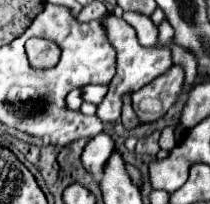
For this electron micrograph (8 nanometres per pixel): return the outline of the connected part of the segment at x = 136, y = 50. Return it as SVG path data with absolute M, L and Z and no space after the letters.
M108 17L104 21L104 27L106 27L106 33L108 33L108 39L110 43L114 45L116 53L118 53L118 71L116 71L116 77L112 79L112 83L108 85L108 95L104 97L104 101L98 105L98 111L96 111L96 117L102 121L102 123L114 123L118 117L120 117L120 107L122 107L122 95L126 91L138 91L140 87L148 85L152 79L156 79L158 75L162 75L164 71L170 69L172 65L172 57L170 57L170 49L160 45L160 47L154 47L154 49L146 49L142 47L140 43L136 43L136 33L134 29L118 19L118 17Z

